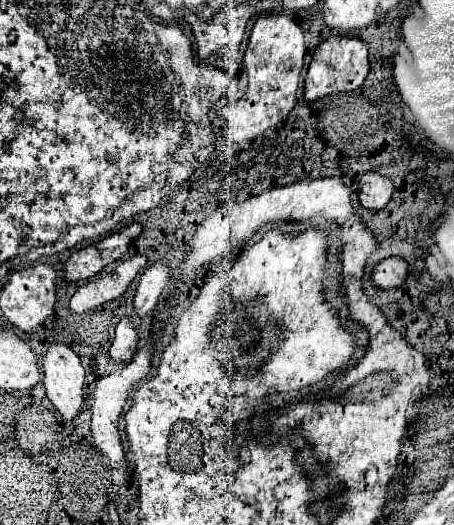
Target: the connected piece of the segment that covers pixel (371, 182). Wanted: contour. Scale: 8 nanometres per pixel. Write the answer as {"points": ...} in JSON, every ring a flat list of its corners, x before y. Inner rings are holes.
{"points":[[366,173,360,179,358,199,364,209,380,211,382,207,386,207,392,193,394,193,394,183,390,177,384,177,380,173]]}

